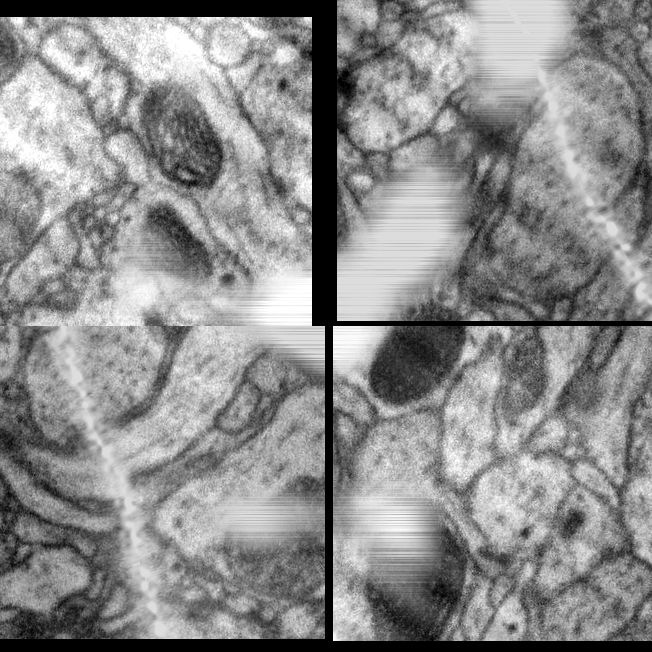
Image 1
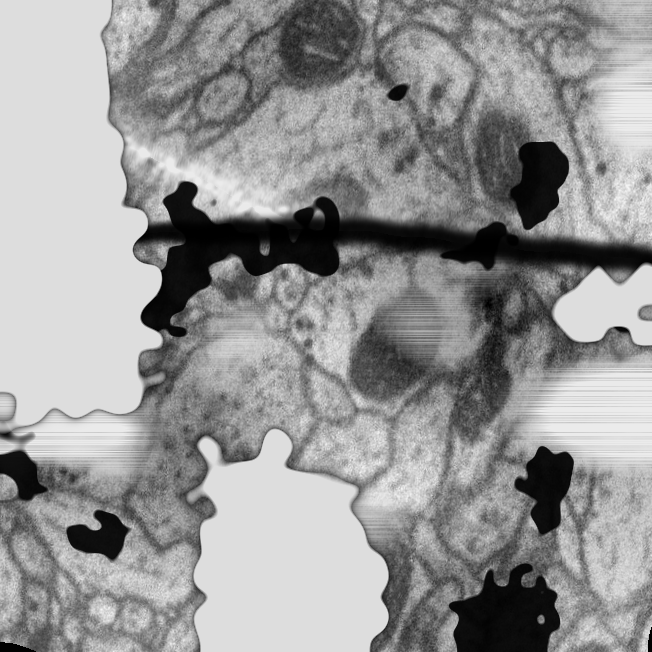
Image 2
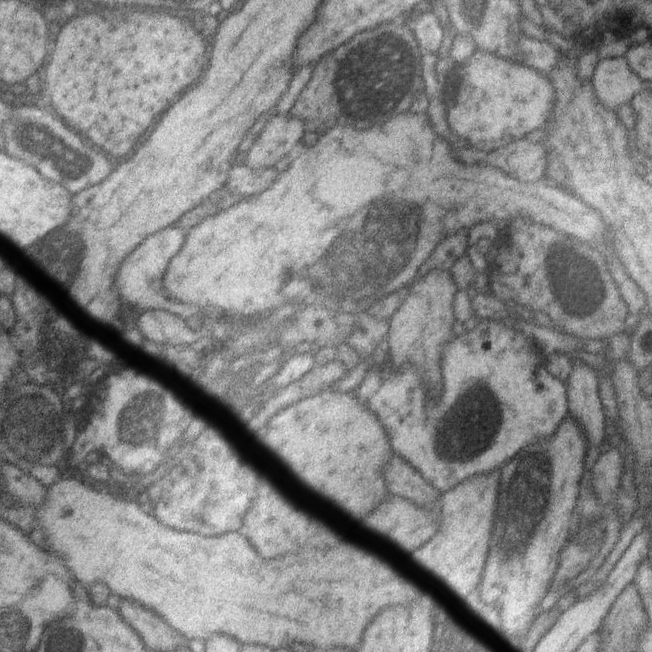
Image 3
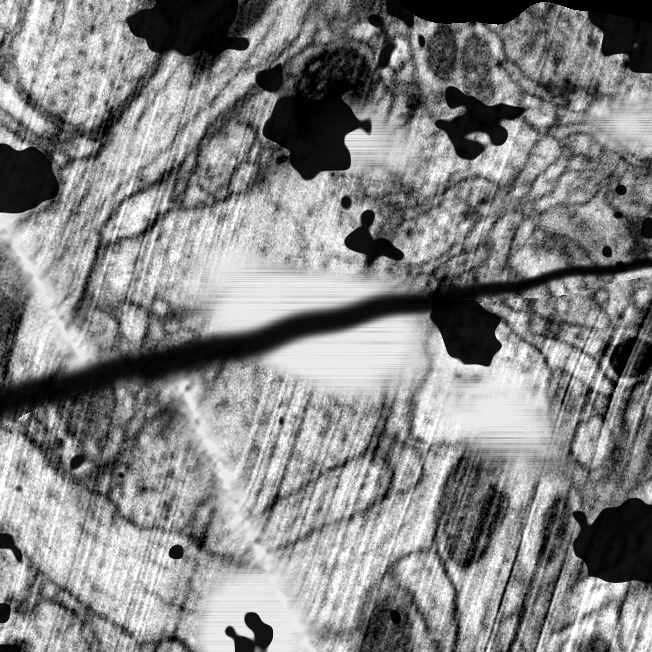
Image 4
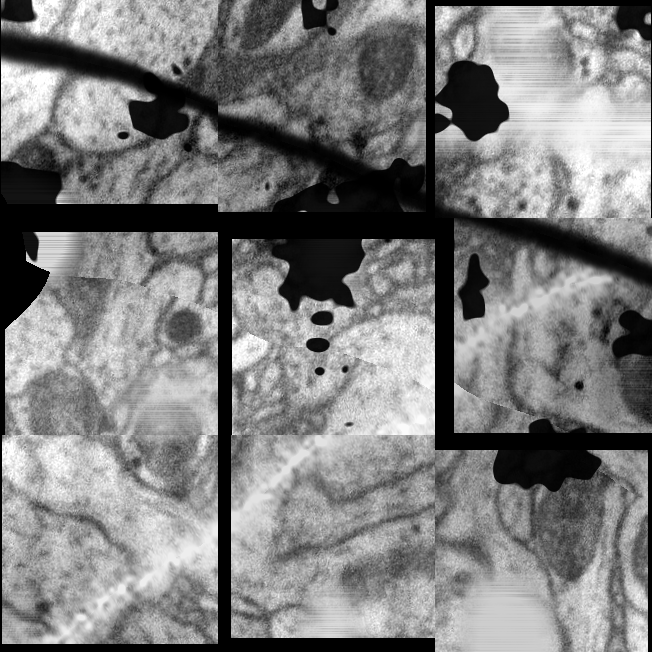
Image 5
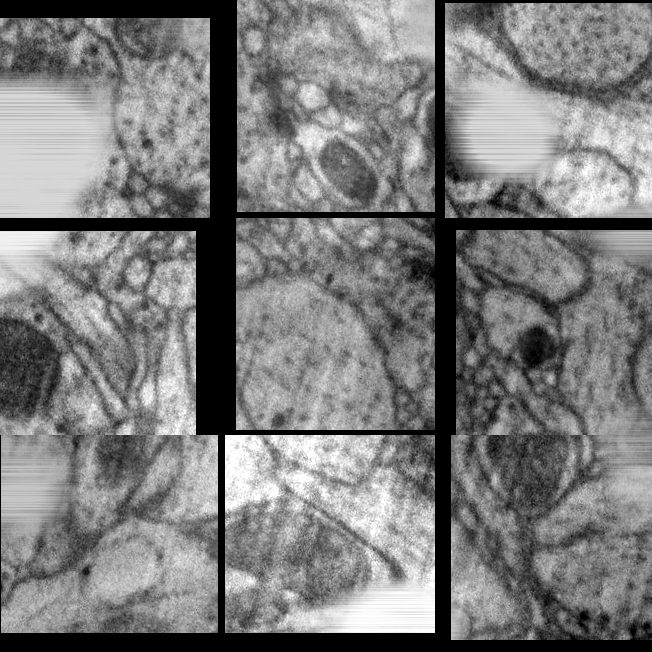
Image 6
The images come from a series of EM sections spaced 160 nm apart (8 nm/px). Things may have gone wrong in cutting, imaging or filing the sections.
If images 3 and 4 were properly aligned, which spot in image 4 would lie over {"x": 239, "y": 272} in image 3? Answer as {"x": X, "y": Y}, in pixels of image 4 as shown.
{"x": 190, "y": 267}

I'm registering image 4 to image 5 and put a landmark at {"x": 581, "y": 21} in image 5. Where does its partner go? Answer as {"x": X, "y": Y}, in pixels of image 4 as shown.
{"x": 524, "y": 72}

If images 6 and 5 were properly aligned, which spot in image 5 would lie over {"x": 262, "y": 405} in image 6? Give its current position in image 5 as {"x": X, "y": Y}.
{"x": 482, "y": 419}

